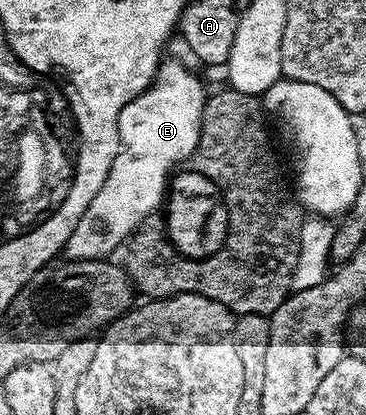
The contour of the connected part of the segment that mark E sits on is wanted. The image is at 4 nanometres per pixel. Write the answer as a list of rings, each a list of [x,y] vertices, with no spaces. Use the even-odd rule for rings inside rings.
[[[176,59],[166,60],[158,68],[152,85],[119,111],[121,149],[103,187],[99,187],[99,195],[91,199],[91,207],[83,211],[83,219],[79,219],[67,239],[63,253],[68,260],[108,258],[113,255],[109,253],[122,244],[121,249],[136,230],[156,214],[160,205],[162,208],[171,174],[192,155],[199,143],[207,88],[193,72]]]

